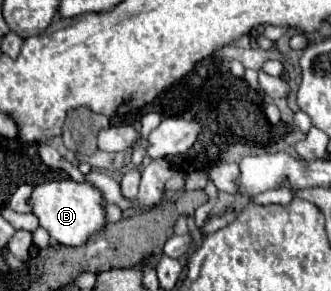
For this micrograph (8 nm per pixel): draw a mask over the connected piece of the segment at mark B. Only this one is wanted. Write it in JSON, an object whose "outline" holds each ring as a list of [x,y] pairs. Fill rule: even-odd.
{"outline":[[[74,180],[44,182],[34,188],[30,202],[34,206],[32,212],[40,220],[40,226],[46,228],[48,234],[64,246],[82,246],[92,234],[96,234],[106,224],[104,194],[90,182]]]}

